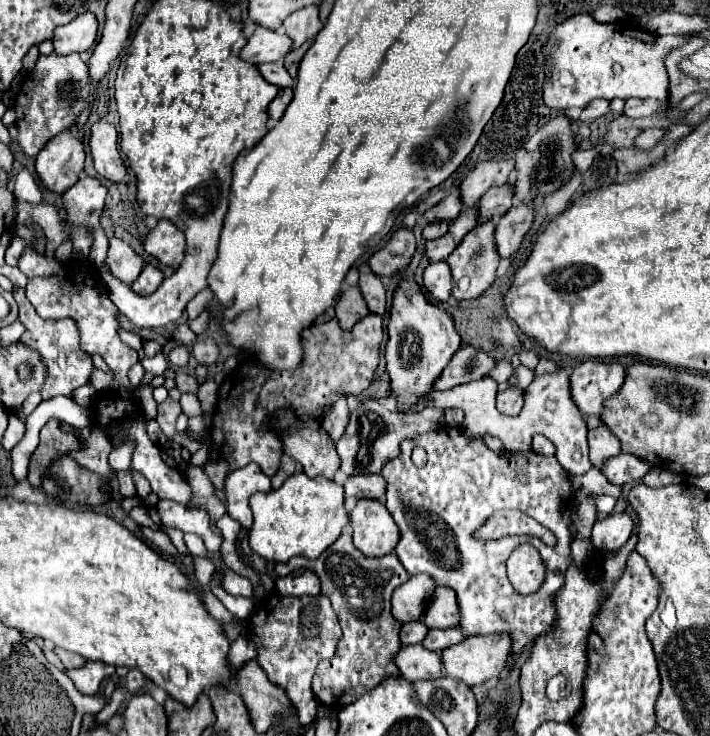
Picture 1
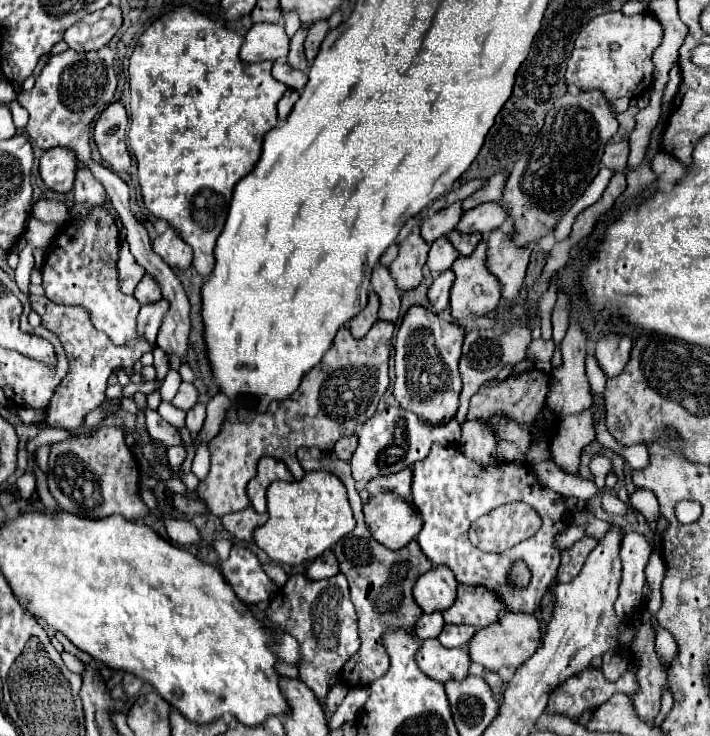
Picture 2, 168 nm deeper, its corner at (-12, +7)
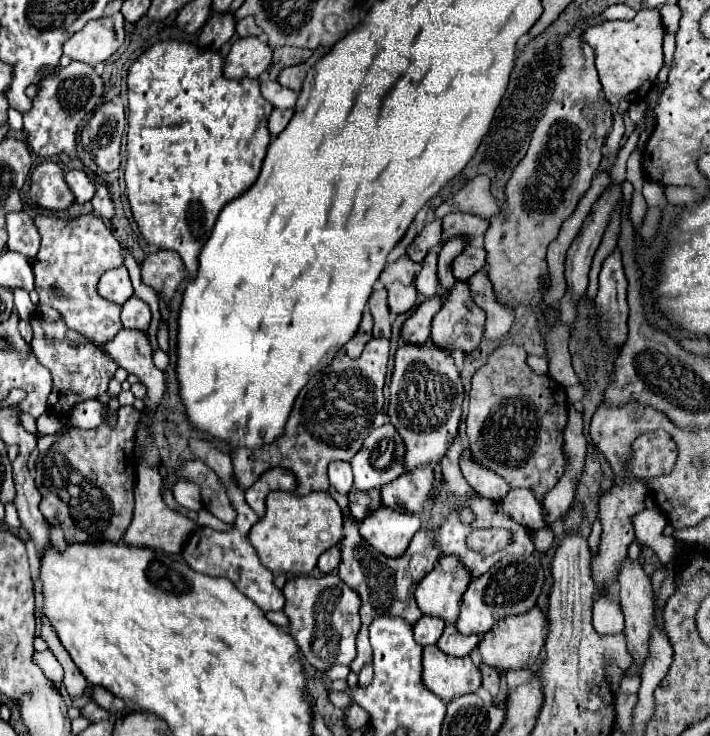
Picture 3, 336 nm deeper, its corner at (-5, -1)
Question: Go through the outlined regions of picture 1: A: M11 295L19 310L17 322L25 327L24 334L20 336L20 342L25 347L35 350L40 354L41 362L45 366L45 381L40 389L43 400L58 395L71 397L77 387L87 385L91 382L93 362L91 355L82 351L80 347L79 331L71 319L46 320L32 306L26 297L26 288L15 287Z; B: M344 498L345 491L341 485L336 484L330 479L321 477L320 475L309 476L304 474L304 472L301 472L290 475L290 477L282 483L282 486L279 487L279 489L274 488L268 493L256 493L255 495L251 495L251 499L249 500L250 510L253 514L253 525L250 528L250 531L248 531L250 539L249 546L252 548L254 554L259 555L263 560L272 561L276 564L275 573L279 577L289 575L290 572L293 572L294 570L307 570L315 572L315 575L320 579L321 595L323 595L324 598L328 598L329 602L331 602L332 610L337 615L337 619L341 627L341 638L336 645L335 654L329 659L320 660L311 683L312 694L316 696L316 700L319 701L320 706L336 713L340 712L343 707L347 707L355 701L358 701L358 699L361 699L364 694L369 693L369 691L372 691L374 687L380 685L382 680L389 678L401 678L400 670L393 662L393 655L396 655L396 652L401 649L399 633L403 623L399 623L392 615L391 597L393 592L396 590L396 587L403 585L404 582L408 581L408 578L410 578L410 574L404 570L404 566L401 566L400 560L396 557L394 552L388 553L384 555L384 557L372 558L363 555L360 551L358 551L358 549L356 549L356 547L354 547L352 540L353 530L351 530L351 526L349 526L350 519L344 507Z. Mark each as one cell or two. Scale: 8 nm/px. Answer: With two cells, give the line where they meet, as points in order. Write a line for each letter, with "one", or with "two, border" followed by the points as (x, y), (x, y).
A: one
B: two, border (348, 526), (315, 558), (295, 555), (285, 562), (278, 562), (276, 564)

